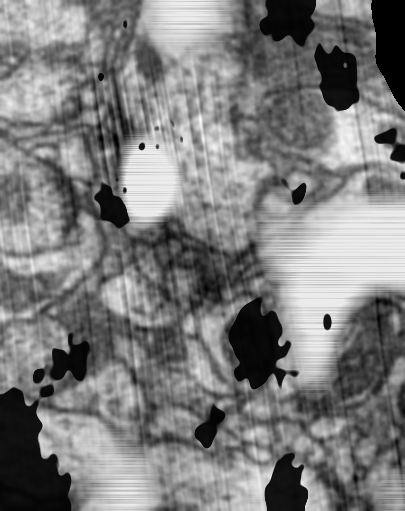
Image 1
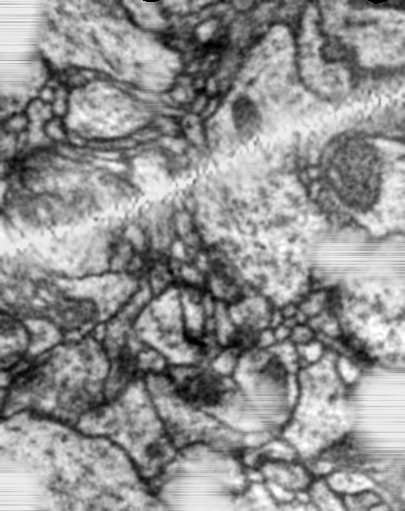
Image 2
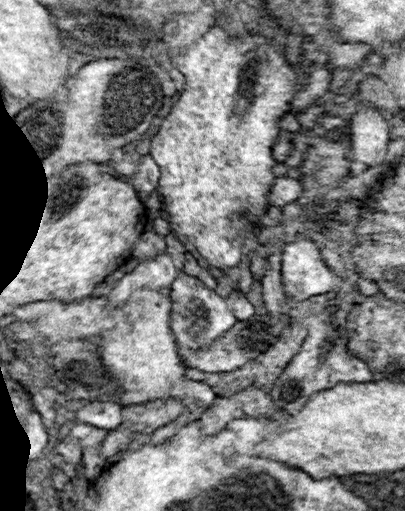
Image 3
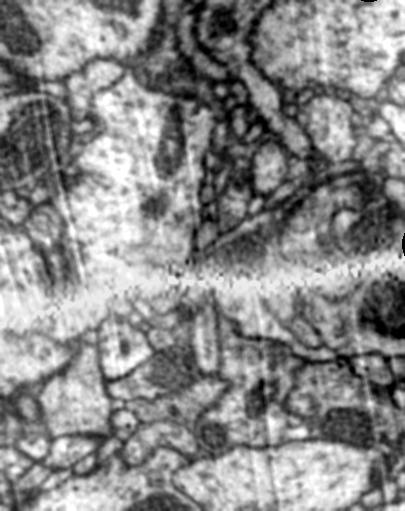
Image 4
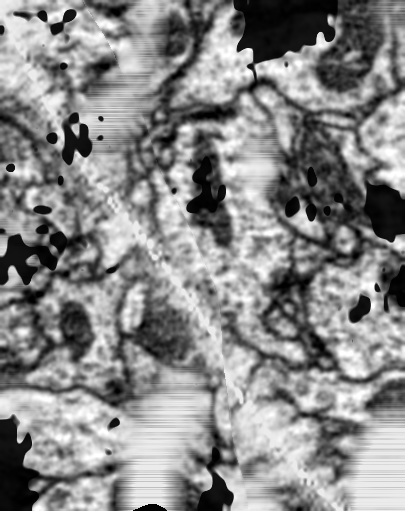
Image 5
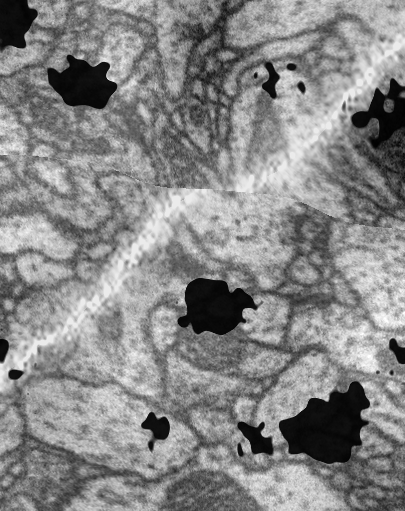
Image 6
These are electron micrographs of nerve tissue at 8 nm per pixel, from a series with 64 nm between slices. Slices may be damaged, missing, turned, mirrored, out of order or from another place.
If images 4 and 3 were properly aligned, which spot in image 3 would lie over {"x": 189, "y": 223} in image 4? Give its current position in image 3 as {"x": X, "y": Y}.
{"x": 261, "y": 178}

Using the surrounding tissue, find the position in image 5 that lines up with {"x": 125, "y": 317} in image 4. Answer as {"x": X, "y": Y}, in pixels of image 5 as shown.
{"x": 230, "y": 341}

